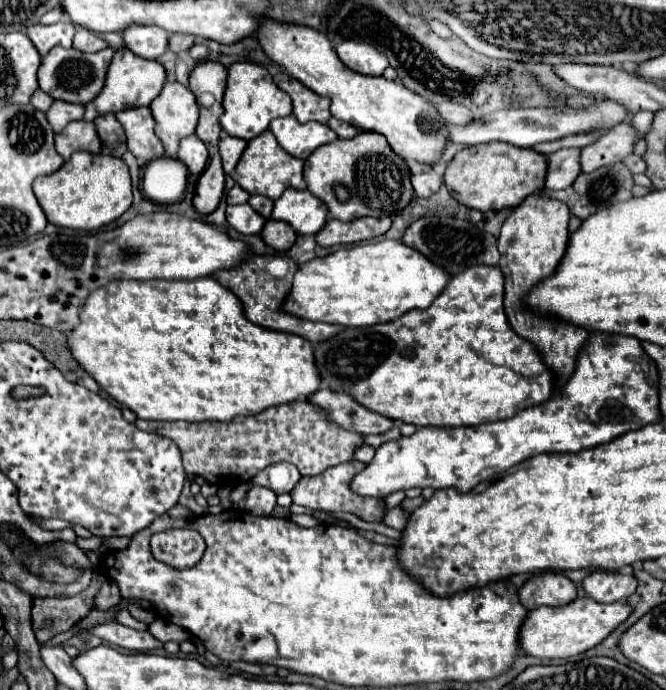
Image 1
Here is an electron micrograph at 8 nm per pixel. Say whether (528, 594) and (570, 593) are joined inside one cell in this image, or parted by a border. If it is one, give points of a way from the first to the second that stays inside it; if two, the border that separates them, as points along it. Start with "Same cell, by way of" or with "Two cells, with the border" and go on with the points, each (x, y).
Same cell, by way of (536, 587), (553, 589), (563, 593)

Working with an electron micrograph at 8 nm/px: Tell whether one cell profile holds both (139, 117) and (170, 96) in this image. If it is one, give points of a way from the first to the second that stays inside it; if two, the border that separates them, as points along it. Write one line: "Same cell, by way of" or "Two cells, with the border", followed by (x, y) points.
Two cells, with the border (149, 106), (153, 114), (153, 119), (155, 120), (155, 135), (157, 135), (157, 137), (161, 140), (161, 143), (164, 147), (164, 156)

